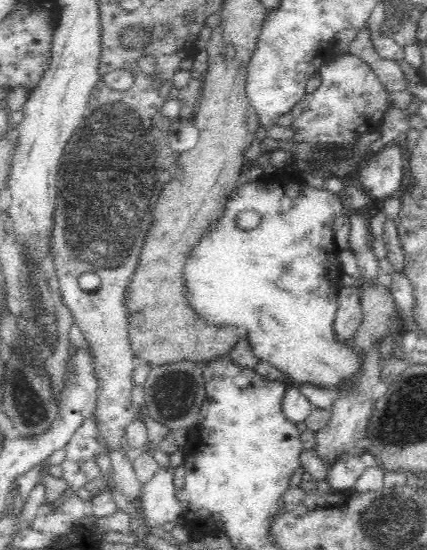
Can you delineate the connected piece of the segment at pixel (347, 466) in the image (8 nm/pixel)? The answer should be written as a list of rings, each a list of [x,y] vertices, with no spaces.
[[[343,456],[329,468],[325,479],[335,492],[348,492],[355,489],[357,480],[365,470],[361,456]]]

